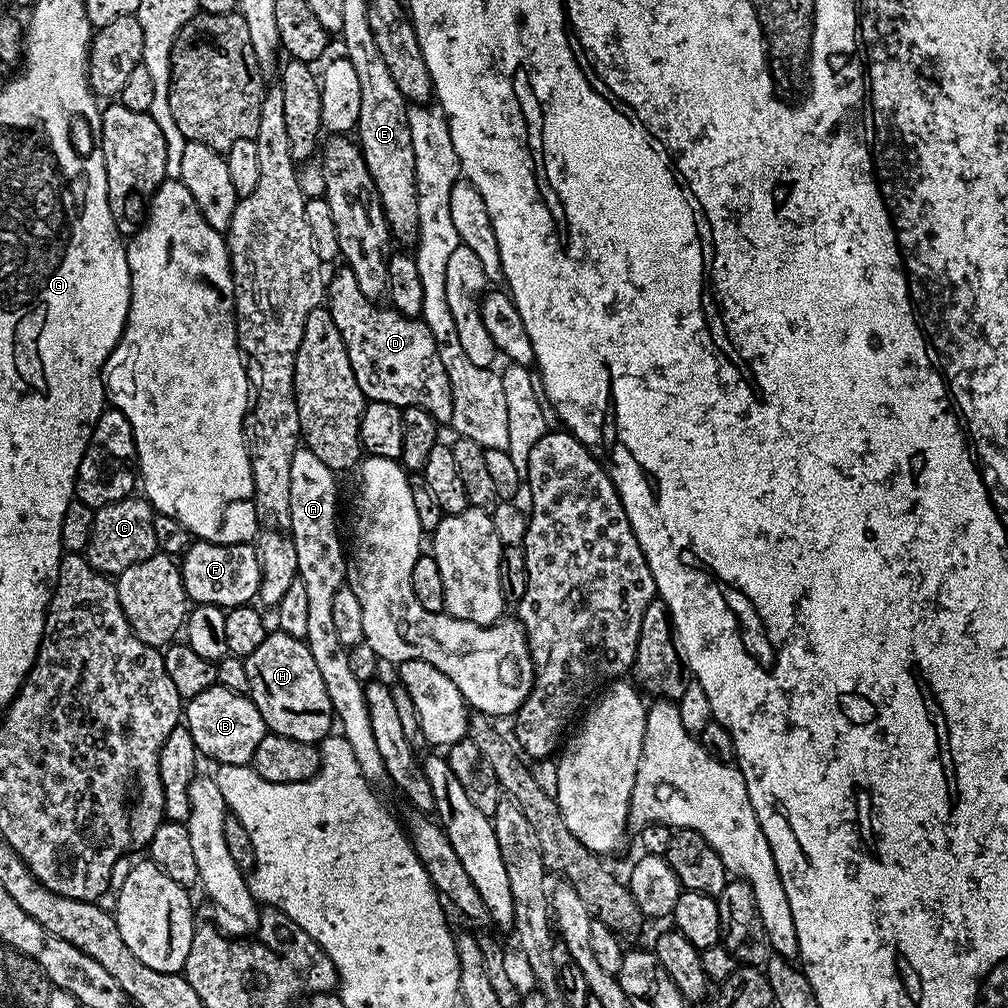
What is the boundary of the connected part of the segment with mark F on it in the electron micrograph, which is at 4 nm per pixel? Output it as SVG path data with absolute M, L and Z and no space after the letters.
M197 539L179 557L182 586L193 605L209 604L225 610L252 604L259 597L262 582L260 553L255 543L215 544Z

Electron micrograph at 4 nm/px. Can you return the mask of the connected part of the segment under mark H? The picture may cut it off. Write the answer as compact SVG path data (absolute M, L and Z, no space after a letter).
M279 630L269 631L262 646L254 654L243 657L246 675L250 678L247 695L258 706L265 729L271 735L294 738L298 742L319 745L334 728L334 713L326 682L314 662L304 640L294 638Z

